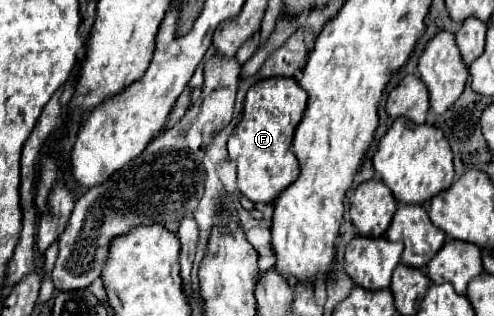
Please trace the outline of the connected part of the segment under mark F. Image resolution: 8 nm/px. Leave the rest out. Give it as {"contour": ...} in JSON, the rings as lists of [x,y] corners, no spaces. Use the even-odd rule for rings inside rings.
{"contour":[[[267,78],[249,88],[245,96],[243,118],[231,132],[227,150],[237,168],[237,190],[251,202],[271,204],[281,190],[299,176],[299,164],[293,154],[293,130],[305,114],[307,94],[293,78]]]}

